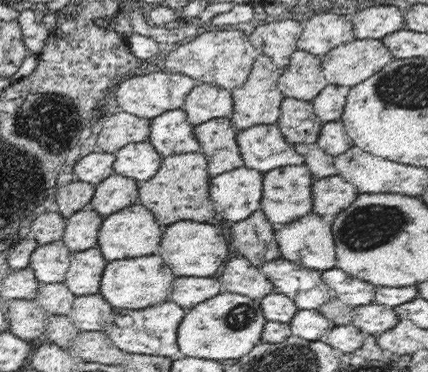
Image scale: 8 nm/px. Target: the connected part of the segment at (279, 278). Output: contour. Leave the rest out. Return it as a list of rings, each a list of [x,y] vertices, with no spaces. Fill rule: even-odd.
[[[282,257],[263,263],[260,270],[277,291],[294,301],[299,310],[318,311],[322,303],[333,295],[322,279],[323,272],[303,268]]]

